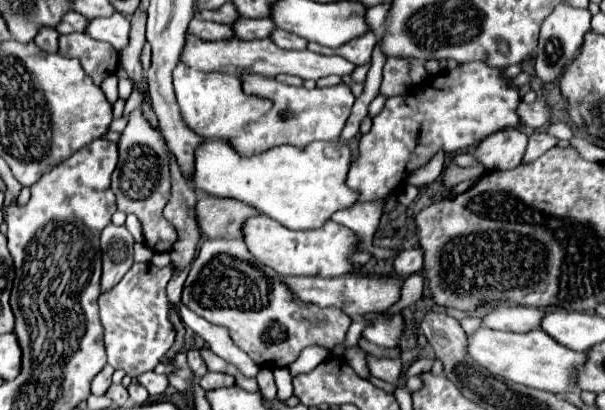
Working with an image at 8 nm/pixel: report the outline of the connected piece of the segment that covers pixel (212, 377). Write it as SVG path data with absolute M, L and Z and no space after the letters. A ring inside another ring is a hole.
M208 372L206 376L200 378L200 386L204 390L214 390L214 388L220 388L220 386L232 386L234 384L234 378L228 376L228 374L212 374Z

